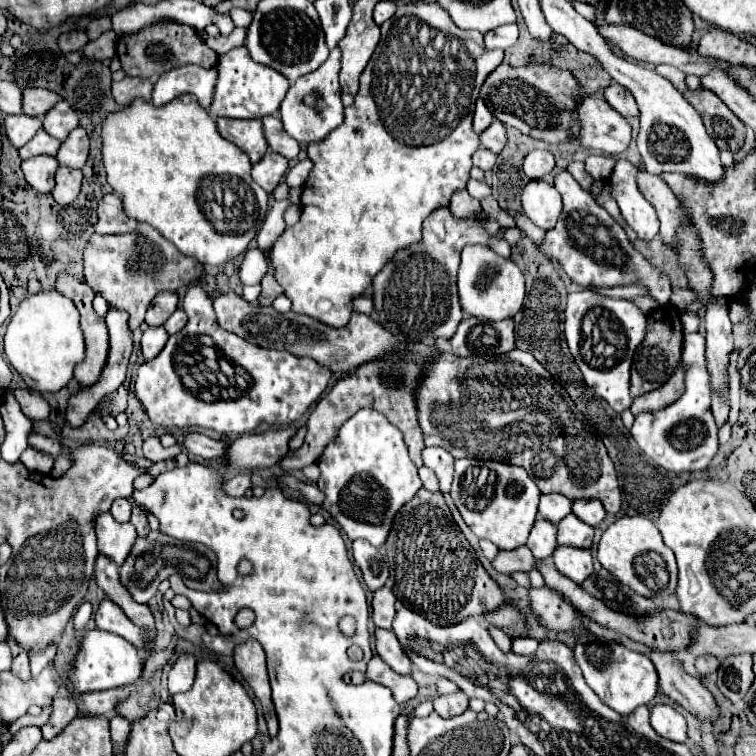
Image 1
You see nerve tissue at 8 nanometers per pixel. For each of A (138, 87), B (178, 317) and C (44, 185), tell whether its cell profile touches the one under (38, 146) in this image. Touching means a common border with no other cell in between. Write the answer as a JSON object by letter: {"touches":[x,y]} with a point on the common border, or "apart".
{"A":"apart","B":"apart","C":{"touches":[39,155]}}

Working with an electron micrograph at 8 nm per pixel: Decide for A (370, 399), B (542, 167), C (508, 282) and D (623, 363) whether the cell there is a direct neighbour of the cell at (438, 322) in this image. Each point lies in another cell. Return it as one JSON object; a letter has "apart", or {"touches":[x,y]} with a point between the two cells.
{"A":{"touches":[419,340]},"B":"apart","C":{"touches":[457,273]},"D":"apart"}

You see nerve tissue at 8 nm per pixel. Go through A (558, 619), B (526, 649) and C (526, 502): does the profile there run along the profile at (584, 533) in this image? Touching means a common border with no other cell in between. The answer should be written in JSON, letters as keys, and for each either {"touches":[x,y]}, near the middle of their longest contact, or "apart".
{"A":"apart","B":"apart","C":"apart"}

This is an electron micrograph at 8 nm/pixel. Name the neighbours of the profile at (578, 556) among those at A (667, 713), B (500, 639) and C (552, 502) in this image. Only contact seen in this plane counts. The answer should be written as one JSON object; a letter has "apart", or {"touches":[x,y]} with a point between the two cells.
{"A":"apart","B":"apart","C":"apart"}

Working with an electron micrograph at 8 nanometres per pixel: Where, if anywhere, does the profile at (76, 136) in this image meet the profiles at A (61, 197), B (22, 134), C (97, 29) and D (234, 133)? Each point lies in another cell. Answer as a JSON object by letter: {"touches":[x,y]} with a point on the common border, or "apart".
{"A":{"touches":[70,167]},"B":"apart","C":"apart","D":"apart"}

